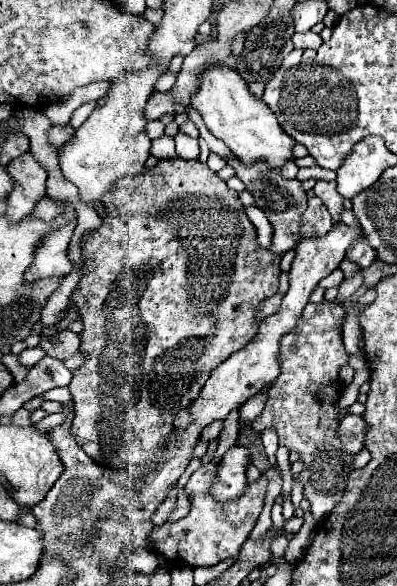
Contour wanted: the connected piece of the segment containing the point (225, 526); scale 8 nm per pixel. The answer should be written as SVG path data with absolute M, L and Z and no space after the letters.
M202 464L188 480L186 494L192 502L192 510L180 522L166 522L152 530L148 538L148 546L152 552L162 554L170 562L182 562L190 566L214 566L220 560L234 558L242 544L246 542L250 530L256 526L256 520L264 506L266 494L266 478L262 476L258 482L248 484L244 496L234 502L216 502L210 496L210 484L216 474L216 464Z

